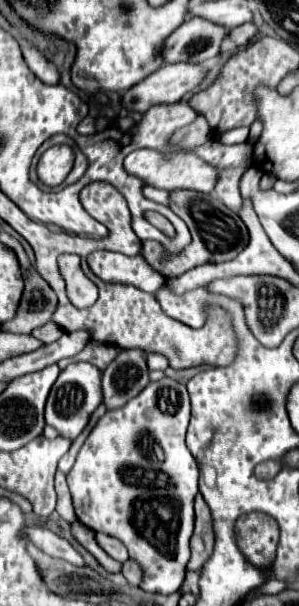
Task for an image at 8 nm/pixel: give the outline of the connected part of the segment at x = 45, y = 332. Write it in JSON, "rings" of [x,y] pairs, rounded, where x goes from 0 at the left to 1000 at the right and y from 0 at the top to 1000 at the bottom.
{"rings":[[[157,535],[157,538],[140,538],[110,545],[110,554],[144,566],[181,564],[184,561],[194,561],[207,551],[211,546],[204,541],[191,541],[184,535]]]}

